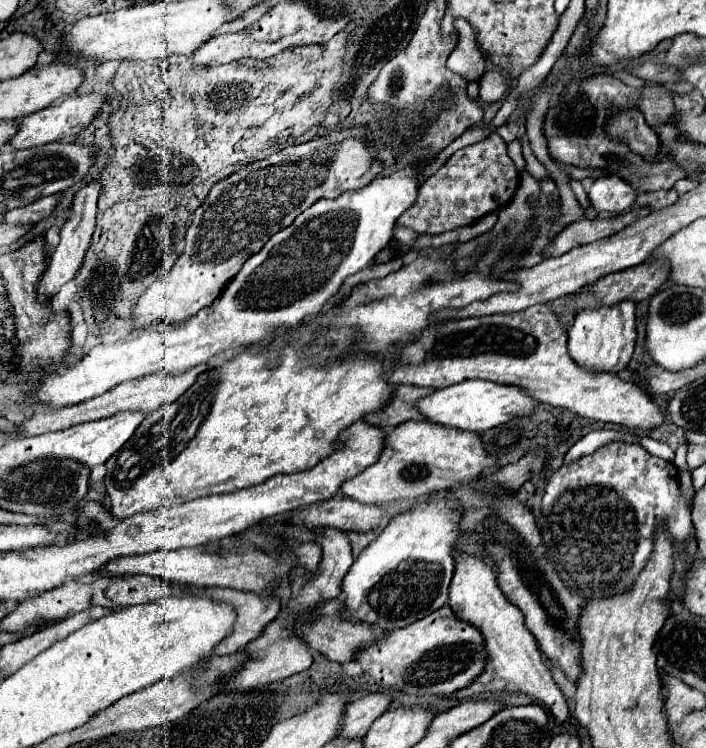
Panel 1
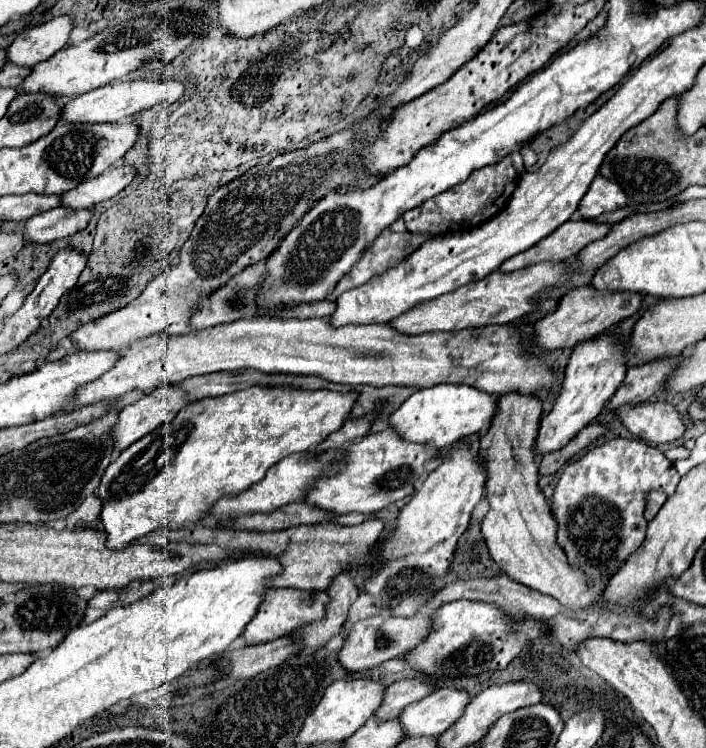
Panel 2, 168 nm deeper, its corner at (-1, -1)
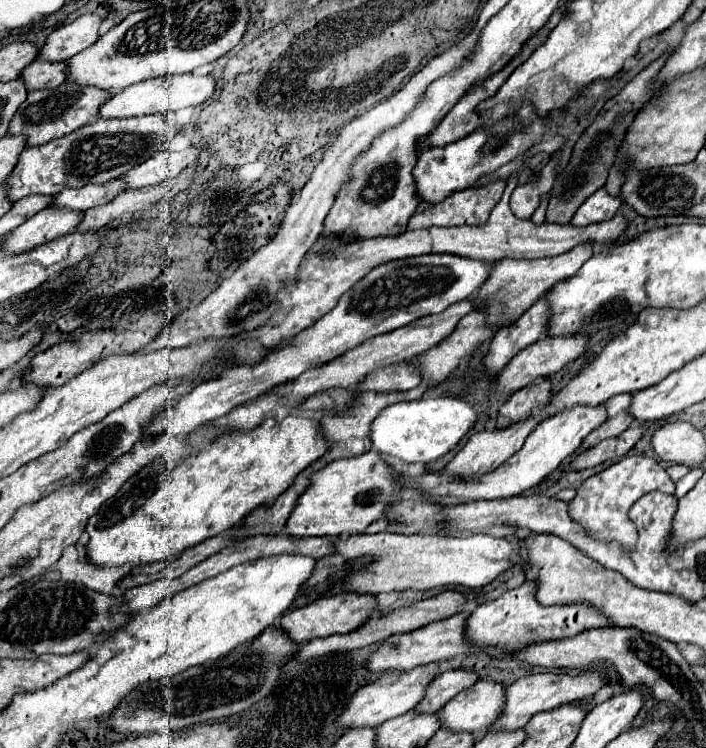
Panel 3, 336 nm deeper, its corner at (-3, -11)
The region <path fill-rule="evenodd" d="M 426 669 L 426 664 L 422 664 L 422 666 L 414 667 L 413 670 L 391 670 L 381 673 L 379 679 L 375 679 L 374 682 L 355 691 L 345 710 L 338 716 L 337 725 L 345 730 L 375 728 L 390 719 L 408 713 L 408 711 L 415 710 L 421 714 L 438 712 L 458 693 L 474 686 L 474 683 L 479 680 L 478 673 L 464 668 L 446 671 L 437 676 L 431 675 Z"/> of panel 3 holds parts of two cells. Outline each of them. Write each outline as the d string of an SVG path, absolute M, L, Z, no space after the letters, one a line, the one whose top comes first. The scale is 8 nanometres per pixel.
M426 664L416 666L413 670L381 673L379 679L358 688L347 703L347 707L338 716L337 725L345 730L364 727L379 727L382 723L404 715L408 711L415 710L418 704L426 696L426 688L435 679L435 676L426 671Z
M464 668L446 671L446 673L437 675L426 688L426 696L415 707L415 711L421 714L438 712L458 693L474 686L474 683L478 680L478 673Z

